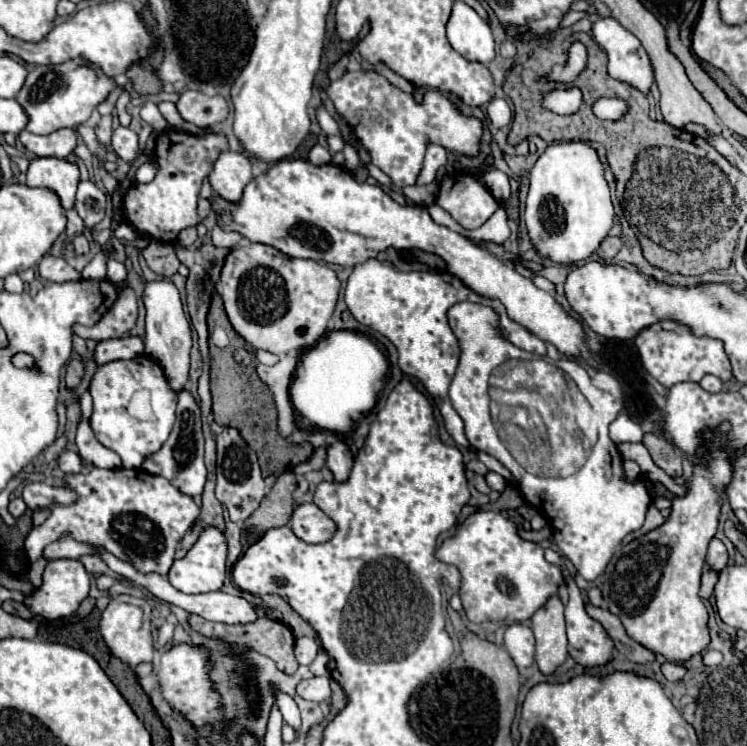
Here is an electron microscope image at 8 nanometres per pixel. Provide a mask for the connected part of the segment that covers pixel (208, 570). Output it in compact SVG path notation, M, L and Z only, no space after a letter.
M207 527L201 533L199 541L189 549L189 553L181 561L173 563L173 567L167 573L167 579L181 593L219 591L221 585L223 585L223 579L225 579L225 557L227 557L225 535L219 529L215 529L215 527Z

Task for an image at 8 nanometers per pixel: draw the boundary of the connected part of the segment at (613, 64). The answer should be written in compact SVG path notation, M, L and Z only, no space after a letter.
M599 17L591 25L591 33L593 33L593 39L597 41L597 45L609 57L609 75L613 79L619 79L619 81L625 81L625 83L637 87L643 93L649 93L649 87L655 81L653 79L653 67L649 63L649 57L647 57L645 49L641 47L639 39L633 33L629 33L615 17Z

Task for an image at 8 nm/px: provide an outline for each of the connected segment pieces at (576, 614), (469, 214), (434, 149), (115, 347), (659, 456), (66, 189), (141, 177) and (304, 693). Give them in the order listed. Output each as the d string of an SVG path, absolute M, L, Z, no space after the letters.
M567 581L569 603L565 605L565 623L569 637L569 655L583 667L601 667L613 661L615 643L607 637L607 631L587 615L585 601L575 585Z
M453 175L443 179L435 203L463 229L481 227L499 207L487 187L473 175Z
M427 143L427 153L425 153L425 161L423 161L423 171L419 175L419 185L431 183L435 179L435 171L447 163L447 153L441 145L435 143Z
M123 337L123 339L107 339L99 341L95 347L95 363L105 365L109 361L131 359L143 353L143 339L139 337Z
M645 433L643 445L649 449L649 453L653 457L653 463L657 467L661 467L667 475L671 475L671 477L681 477L683 475L683 465L681 465L683 463L683 455L665 437L653 435L653 433Z
M37 157L27 171L27 187L51 189L63 209L71 209L75 203L75 191L79 185L79 169L75 163L55 157Z
M143 163L143 165L137 169L135 179L137 179L139 183L149 183L149 181L155 179L155 175L157 175L157 167L155 167L155 163Z
M311 677L301 681L296 687L298 695L313 703L329 703L331 701L331 687L329 677Z

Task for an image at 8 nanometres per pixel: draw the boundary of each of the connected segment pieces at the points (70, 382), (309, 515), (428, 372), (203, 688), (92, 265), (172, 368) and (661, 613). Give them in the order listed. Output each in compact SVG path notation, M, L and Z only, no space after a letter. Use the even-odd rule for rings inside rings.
M69 361L67 365L67 375L65 375L65 383L67 389L75 389L83 379L83 363L81 361Z
M315 503L299 505L289 523L291 531L305 543L327 543L335 535L335 523Z
M367 259L359 265L353 267L353 273L349 275L347 287L345 287L345 303L351 311L351 315L361 323L371 327L373 331L385 335L399 353L399 369L407 377L417 377L427 393L433 397L435 405L439 407L443 419L445 419L445 429L453 437L453 441L465 449L471 449L465 433L463 433L463 421L457 415L457 411L451 407L449 401L449 385L455 375L457 363L459 363L459 341L453 335L449 321L447 321L447 311L461 301L471 301L471 303L481 303L499 315L499 331L507 341L511 341L515 347L523 351L531 351L537 355L545 355L547 347L545 343L531 335L527 329L523 329L519 323L511 321L507 317L505 307L497 299L485 299L477 293L473 293L469 287L465 287L457 277L451 273L429 273L429 271L399 271L395 267L387 267L385 263L377 259Z
M191 645L171 647L161 655L161 665L159 665L161 691L165 701L177 713L183 713L193 725L209 723L213 729L221 729L221 711L217 709L219 695L211 689L207 669L209 669L209 659L203 647L191 647Z
M107 244L103 247L104 250L98 252L91 262L83 269L81 275L83 279L105 279L106 278L106 261L110 254L110 249Z
M169 279L149 281L143 289L141 301L147 309L147 335L145 335L145 353L157 361L173 391L181 391L189 377L189 349L191 349L191 327L183 313L183 303L177 287Z
M713 451L709 467L695 463L693 479L687 483L687 495L673 499L671 517L647 535L631 543L623 543L603 573L601 593L607 609L621 619L631 639L639 641L653 653L663 655L671 663L689 661L693 655L703 653L711 641L707 627L709 613L699 597L699 585L707 545L713 539L719 523L721 509L717 499L723 497L723 489L731 481L731 475L731 457L725 451ZM657 543L669 545L667 557L661 557L655 551ZM657 569L661 569L659 581ZM653 581L657 587L653 599L647 605L647 585L653 585Z

